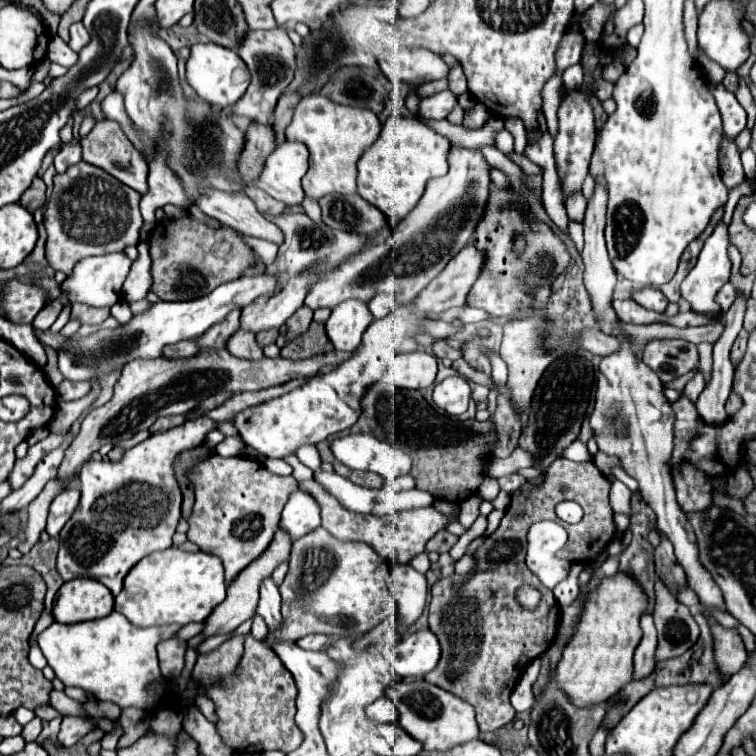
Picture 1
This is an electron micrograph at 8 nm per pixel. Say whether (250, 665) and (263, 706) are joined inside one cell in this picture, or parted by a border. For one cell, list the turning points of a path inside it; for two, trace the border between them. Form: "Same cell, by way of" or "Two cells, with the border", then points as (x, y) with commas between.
Same cell, by way of (258, 683)

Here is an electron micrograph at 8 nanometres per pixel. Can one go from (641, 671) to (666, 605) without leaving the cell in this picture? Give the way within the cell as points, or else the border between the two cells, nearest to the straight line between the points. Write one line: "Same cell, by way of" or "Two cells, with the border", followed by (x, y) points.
Two cells, with the border (652, 614), (656, 626), (656, 631), (658, 634), (658, 646), (655, 652), (655, 660), (658, 665)

